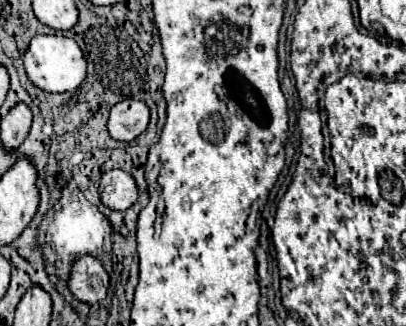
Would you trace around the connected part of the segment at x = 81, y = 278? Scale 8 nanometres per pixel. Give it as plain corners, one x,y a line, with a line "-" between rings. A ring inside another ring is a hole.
86,255
76,259
68,287
80,301
92,305
106,299
106,291
110,287
110,275
100,259

